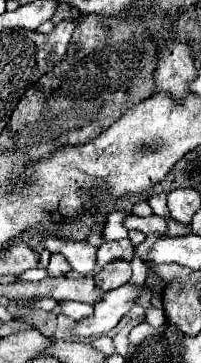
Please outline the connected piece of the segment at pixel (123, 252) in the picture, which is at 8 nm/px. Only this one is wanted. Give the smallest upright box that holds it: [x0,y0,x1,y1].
[97,238,134,268]

